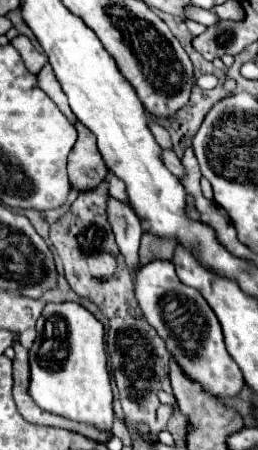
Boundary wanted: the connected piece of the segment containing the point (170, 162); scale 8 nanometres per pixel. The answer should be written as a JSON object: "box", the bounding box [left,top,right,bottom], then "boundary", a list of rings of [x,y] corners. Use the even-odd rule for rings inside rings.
{"box":[163,150,187,180],"boundary":[[[163,150],[163,162],[165,162],[165,166],[167,166],[179,180],[185,178],[187,170],[185,170],[185,166],[181,164],[181,160],[177,158],[177,154],[173,154],[173,150]]]}

